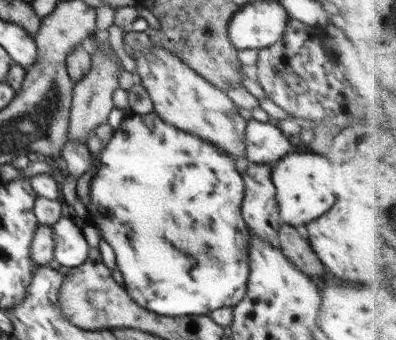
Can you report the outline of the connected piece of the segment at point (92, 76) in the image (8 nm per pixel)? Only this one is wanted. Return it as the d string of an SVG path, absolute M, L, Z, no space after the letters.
M98 30L90 36L85 46L91 56L92 67L89 72L74 86L72 94L72 105L70 108L70 121L67 133L67 144L76 140L87 144L87 138L91 130L95 130L99 124L107 123L109 112L113 110L114 104L112 94L119 86L118 72L123 69L122 62L117 58L111 48L106 36L106 32L100 33Z

